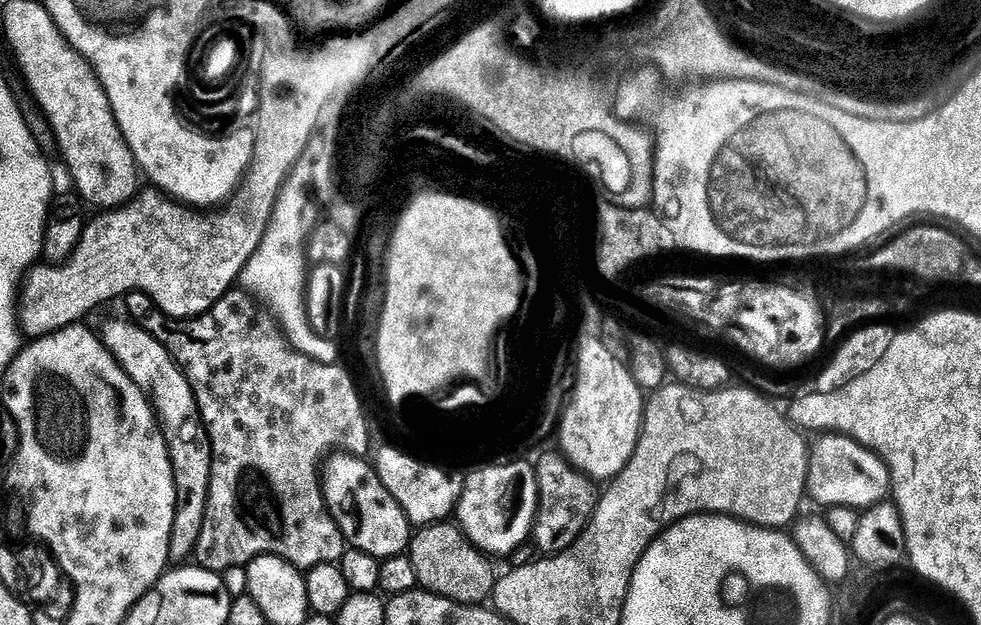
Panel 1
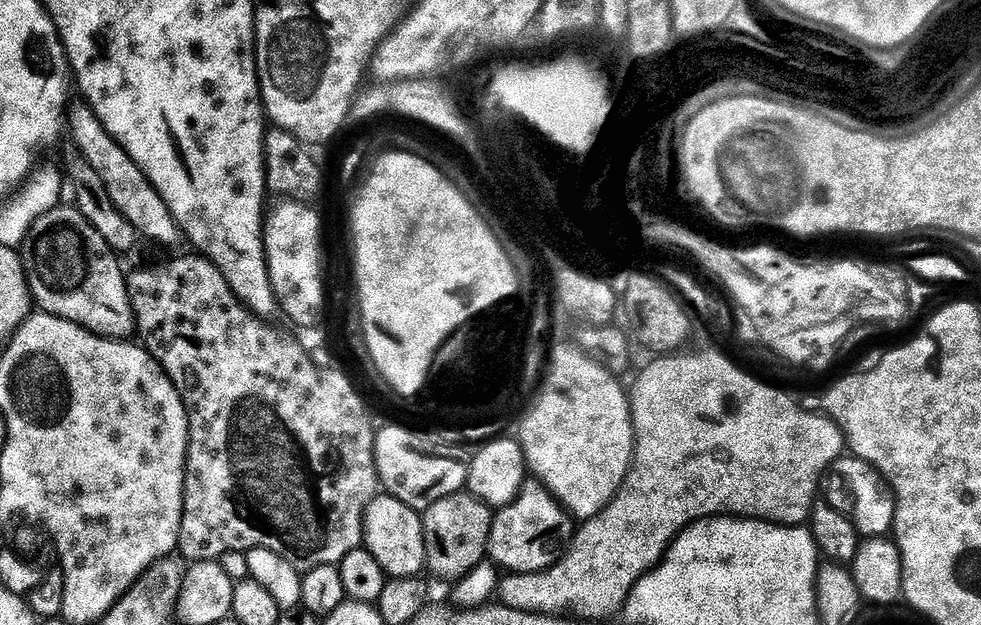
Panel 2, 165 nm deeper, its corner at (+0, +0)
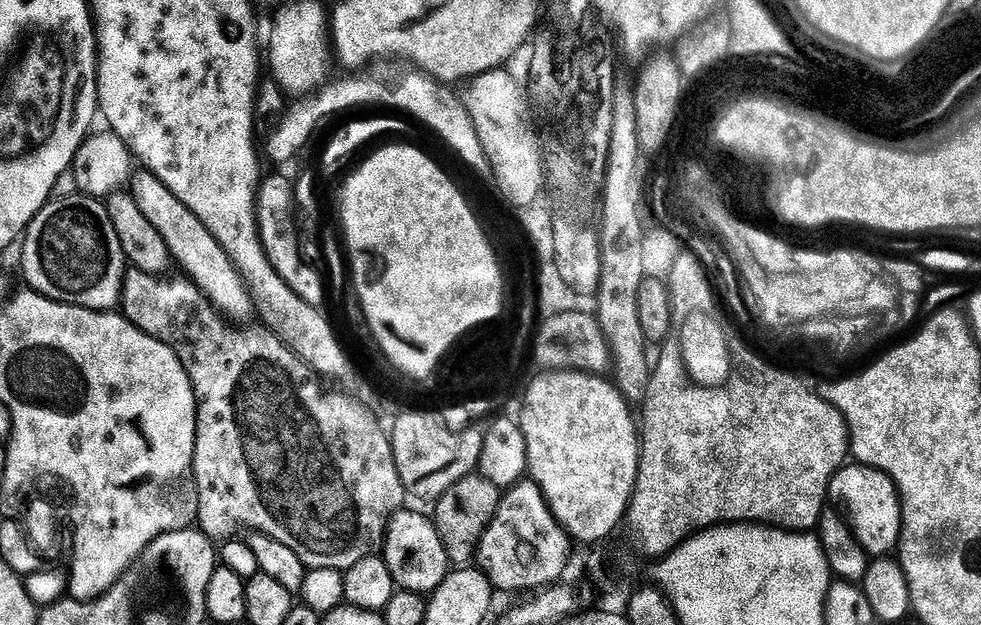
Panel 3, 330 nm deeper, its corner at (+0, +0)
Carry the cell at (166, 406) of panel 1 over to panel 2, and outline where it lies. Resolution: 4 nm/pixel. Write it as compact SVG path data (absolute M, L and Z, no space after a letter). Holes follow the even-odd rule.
M57 206L38 218L22 245L22 259L28 288L39 311L74 322L109 340L123 340L136 332L126 272L120 269L121 257L76 207Z

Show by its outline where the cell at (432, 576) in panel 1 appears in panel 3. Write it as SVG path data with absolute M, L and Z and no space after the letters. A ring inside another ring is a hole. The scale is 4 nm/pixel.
M469 474L454 486L450 486L450 490L443 492L439 500L435 501L436 533L439 534L442 546L446 550L449 565L468 566L473 563L484 531L498 510L501 495L501 489L496 488L494 482L490 482L485 476Z

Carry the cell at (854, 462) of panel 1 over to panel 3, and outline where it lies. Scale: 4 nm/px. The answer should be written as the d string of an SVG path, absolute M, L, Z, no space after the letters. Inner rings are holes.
M859 462L841 466L828 483L828 498L847 520L856 535L856 541L864 547L869 557L884 558L897 551L902 527L900 494L885 472Z

